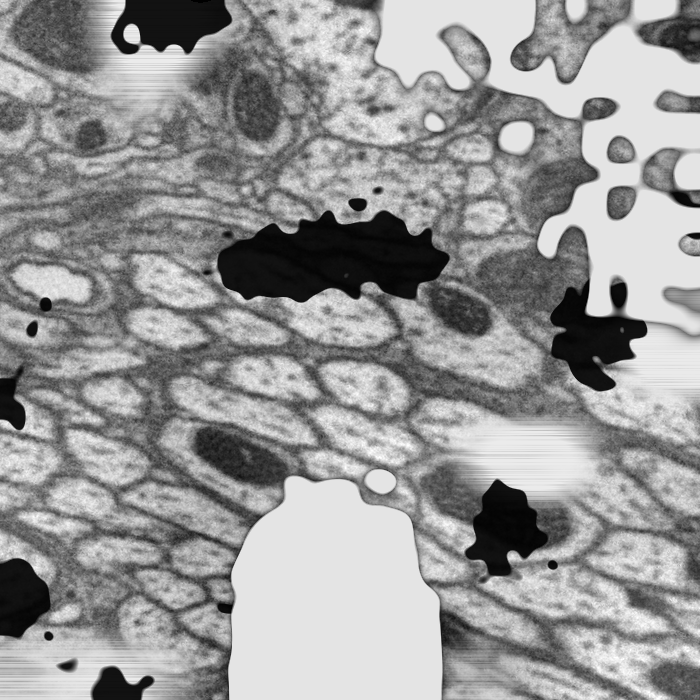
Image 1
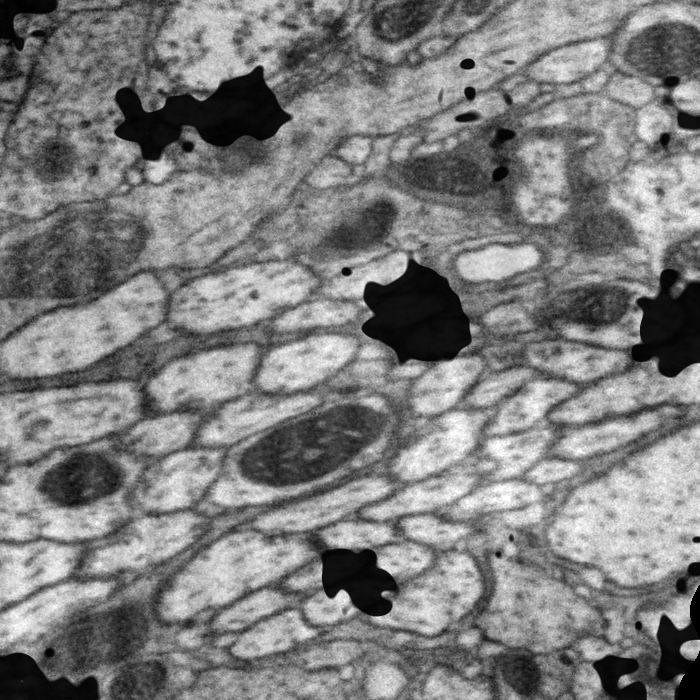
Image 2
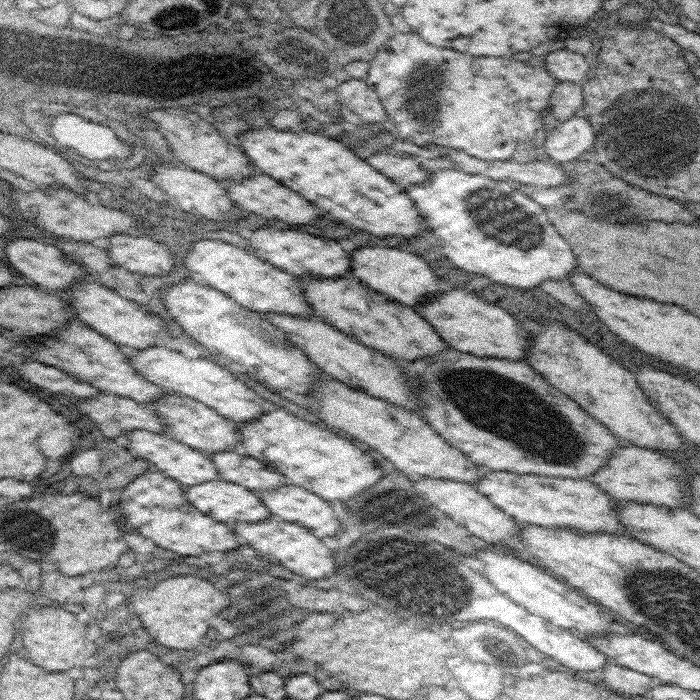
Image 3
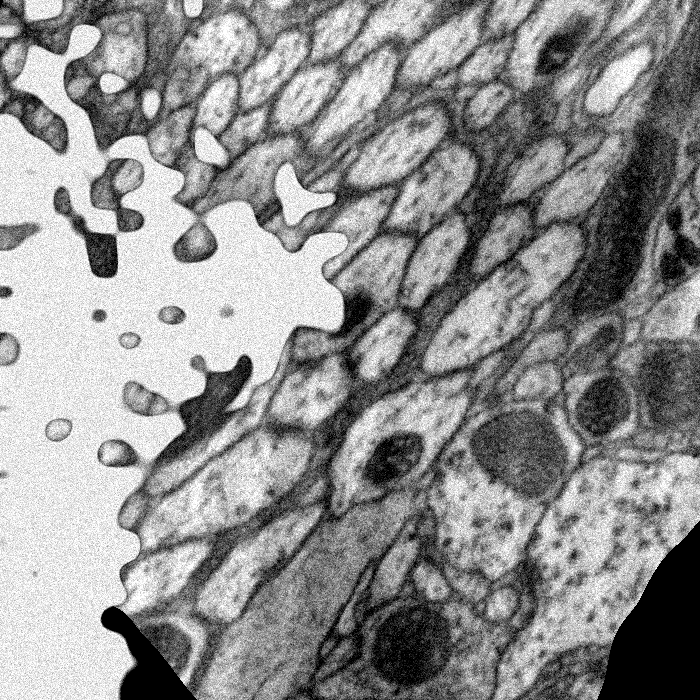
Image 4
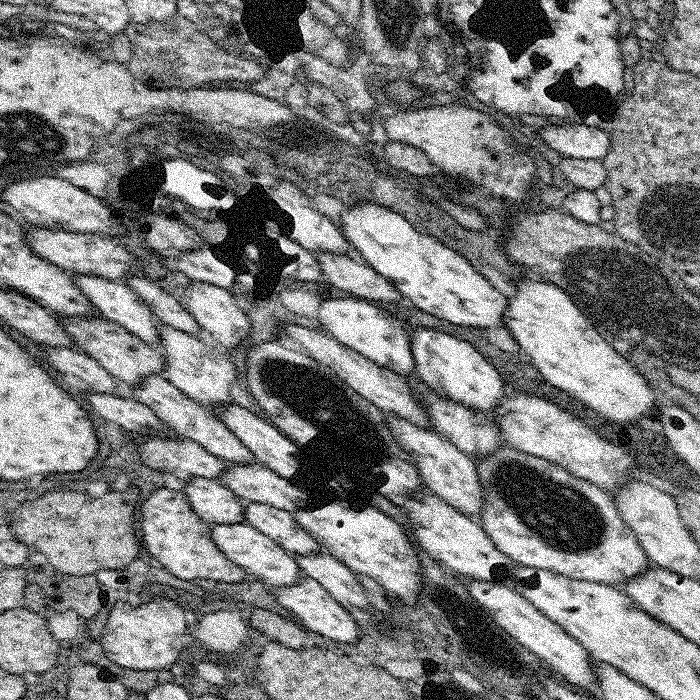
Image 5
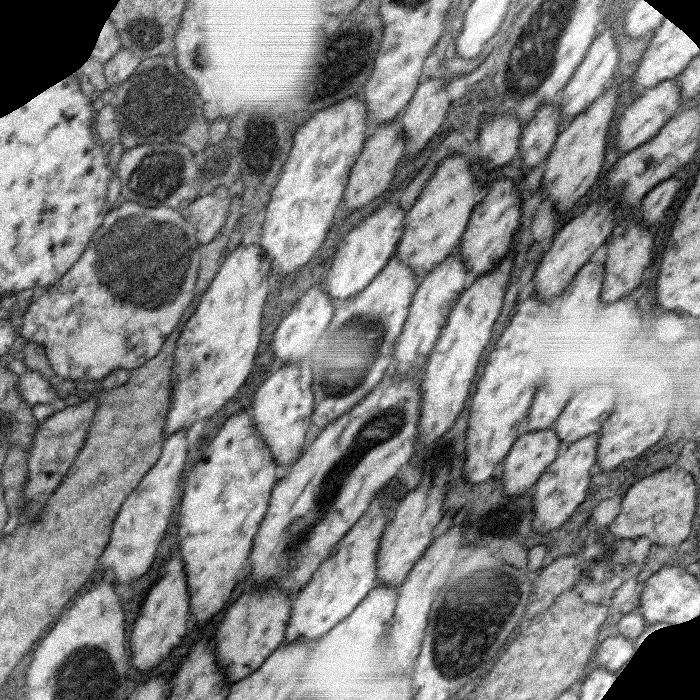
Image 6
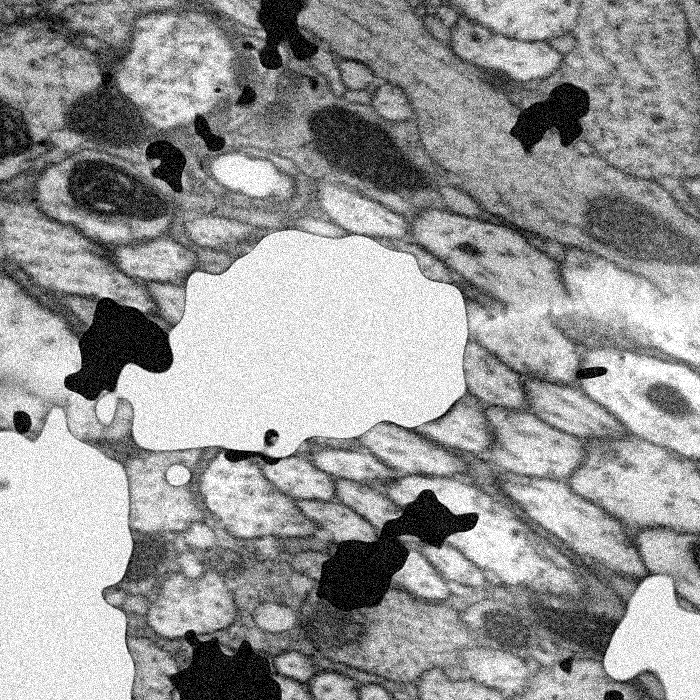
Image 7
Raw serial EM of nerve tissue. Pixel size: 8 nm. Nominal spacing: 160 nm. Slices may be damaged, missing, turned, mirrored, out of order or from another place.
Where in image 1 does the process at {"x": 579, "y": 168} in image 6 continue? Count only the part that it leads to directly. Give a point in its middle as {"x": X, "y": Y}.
{"x": 118, "y": 463}

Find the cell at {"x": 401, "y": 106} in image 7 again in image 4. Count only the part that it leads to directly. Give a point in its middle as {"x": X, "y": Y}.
{"x": 544, "y": 380}

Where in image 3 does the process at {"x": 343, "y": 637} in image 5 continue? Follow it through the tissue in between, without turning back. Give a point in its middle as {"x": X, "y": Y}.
{"x": 284, "y": 543}

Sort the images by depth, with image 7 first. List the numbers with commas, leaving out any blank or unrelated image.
7, 2, 5, 1, 3, 4, 6

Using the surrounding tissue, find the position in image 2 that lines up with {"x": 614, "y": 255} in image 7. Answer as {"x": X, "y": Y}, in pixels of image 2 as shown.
{"x": 84, "y": 287}

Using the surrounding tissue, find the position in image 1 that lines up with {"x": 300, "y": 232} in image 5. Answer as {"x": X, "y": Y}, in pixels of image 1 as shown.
{"x": 206, "y": 307}

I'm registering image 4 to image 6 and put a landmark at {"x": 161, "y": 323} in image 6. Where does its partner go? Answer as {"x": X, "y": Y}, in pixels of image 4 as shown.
{"x": 452, "y": 461}

